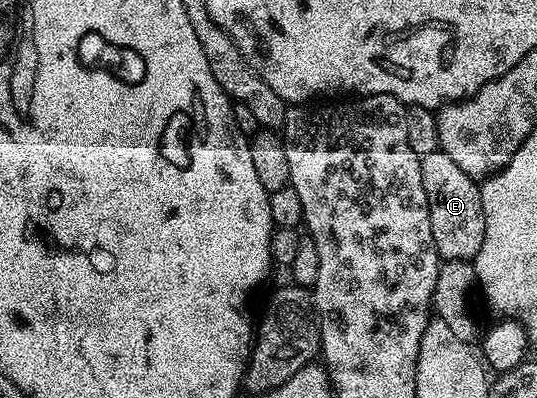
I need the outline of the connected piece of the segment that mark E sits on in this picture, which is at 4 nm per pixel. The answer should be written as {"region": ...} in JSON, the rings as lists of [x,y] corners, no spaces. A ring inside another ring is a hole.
{"region":[[[440,151],[421,158],[421,174],[423,175],[423,191],[427,191],[427,207],[431,219],[431,235],[437,248],[437,256],[441,261],[472,261],[477,256],[479,247],[485,242],[485,216],[481,202],[481,187],[474,178],[467,175],[451,159],[451,155]]]}

